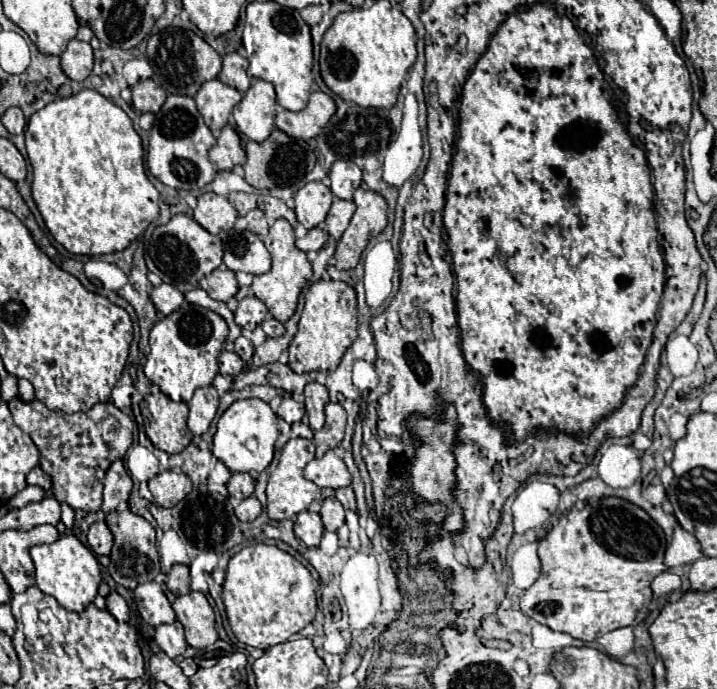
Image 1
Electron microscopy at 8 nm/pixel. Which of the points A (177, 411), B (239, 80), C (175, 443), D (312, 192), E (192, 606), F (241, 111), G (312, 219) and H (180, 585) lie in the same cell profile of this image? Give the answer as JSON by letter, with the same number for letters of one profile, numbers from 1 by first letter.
{"A":1,"B":2,"C":1,"D":3,"E":4,"F":5,"G":3,"H":6}

